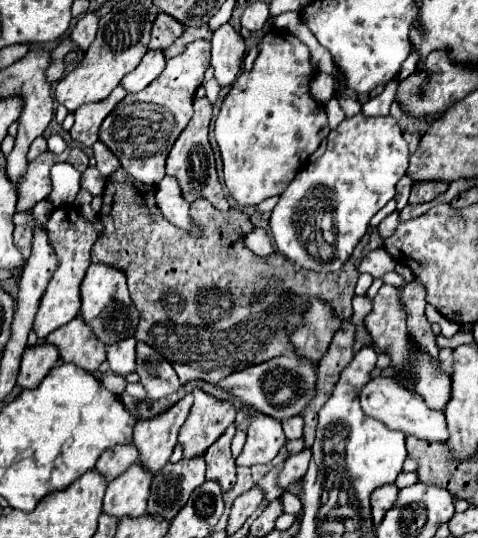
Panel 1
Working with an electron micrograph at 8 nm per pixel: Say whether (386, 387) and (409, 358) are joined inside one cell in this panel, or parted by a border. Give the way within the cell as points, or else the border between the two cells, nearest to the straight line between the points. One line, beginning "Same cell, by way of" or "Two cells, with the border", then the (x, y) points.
Two cells, with the border (395, 376), (400, 386), (419, 394), (428, 405), (428, 408), (444, 411)

